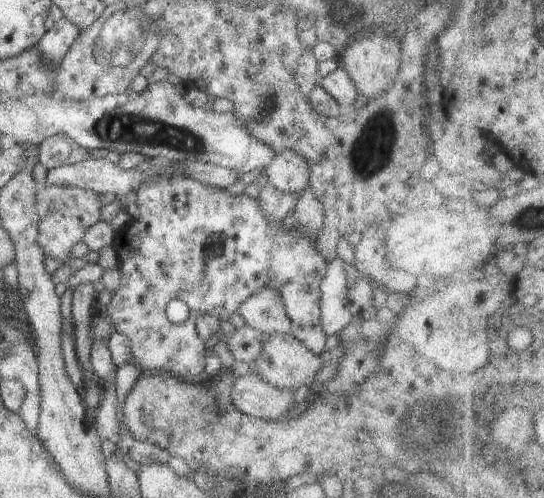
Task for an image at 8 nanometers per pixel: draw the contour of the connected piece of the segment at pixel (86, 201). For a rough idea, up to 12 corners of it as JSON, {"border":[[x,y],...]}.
{"border":[[38,187],[38,246],[64,266],[101,220],[100,195]]}

